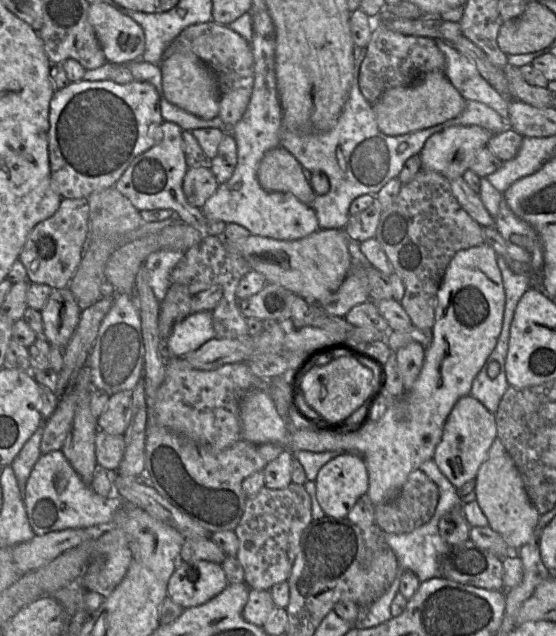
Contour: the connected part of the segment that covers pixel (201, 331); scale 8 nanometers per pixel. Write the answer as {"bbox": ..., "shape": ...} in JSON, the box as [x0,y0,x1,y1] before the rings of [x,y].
{"bbox":[165,311,216,357],"shape":[[[212,311],[190,313],[174,325],[165,342],[169,356],[184,357],[210,339],[216,337],[212,323]]]}

